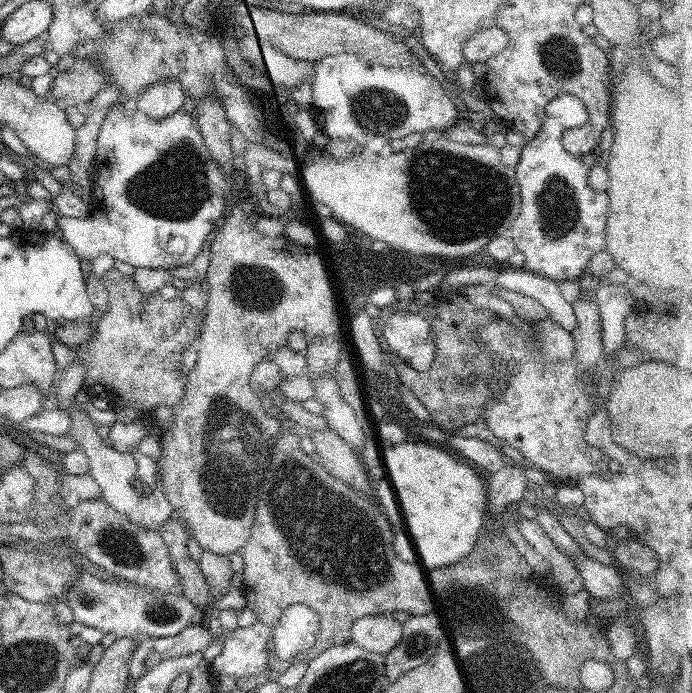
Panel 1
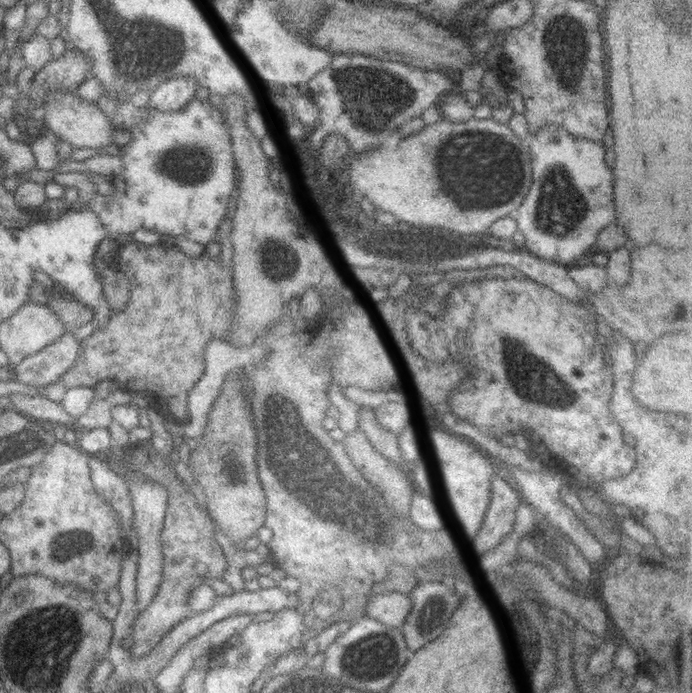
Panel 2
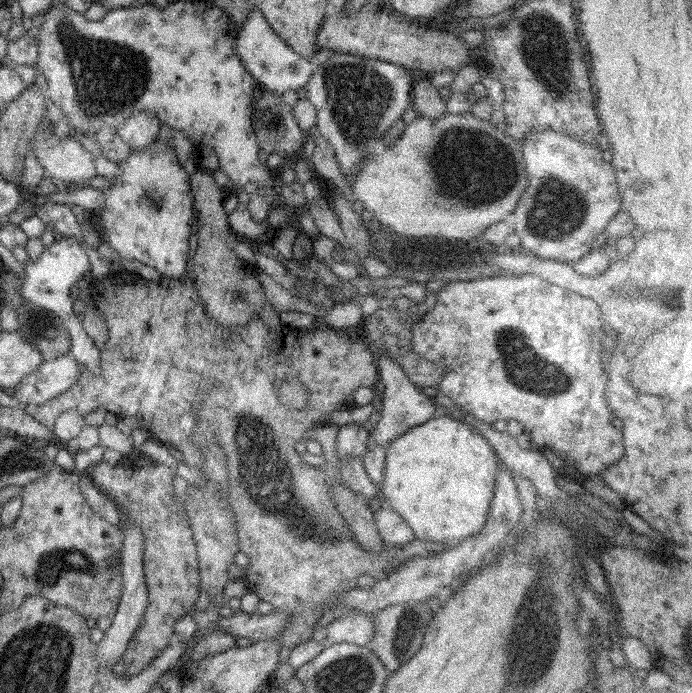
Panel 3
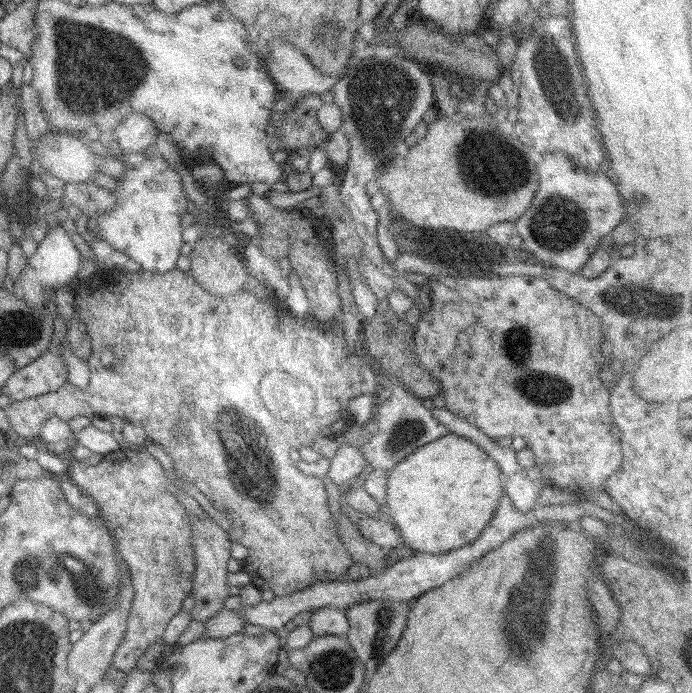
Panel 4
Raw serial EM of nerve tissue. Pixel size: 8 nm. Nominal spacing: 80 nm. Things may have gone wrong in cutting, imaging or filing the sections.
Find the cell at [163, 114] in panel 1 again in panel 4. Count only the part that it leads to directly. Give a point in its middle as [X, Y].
[137, 134]

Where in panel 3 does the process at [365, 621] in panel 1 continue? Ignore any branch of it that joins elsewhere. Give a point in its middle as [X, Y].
[356, 629]

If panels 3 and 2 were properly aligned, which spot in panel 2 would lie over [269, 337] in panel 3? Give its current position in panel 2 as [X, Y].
[306, 306]

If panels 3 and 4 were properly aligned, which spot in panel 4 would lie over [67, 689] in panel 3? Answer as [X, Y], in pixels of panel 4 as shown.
[49, 686]

